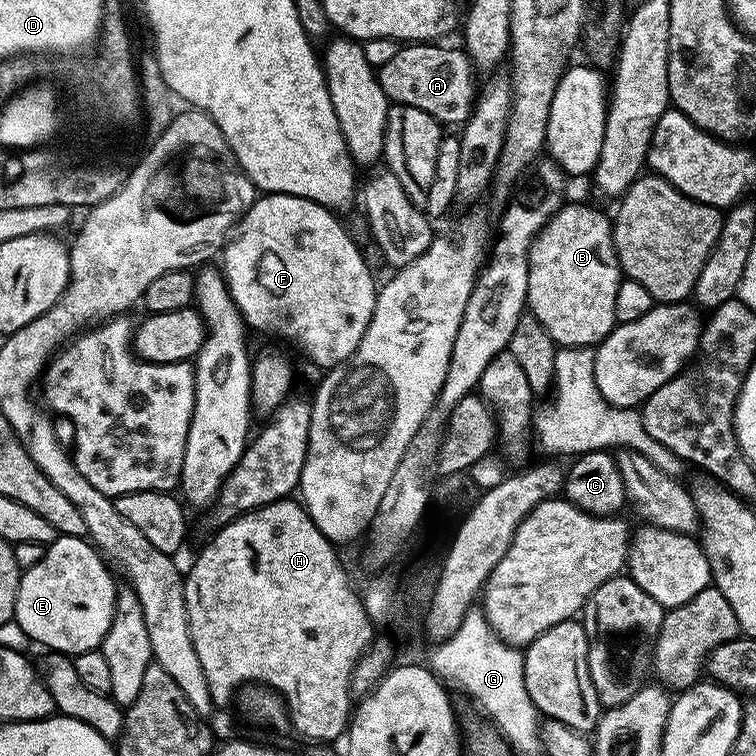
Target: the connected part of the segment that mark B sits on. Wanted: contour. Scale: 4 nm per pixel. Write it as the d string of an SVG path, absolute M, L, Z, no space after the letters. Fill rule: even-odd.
M568 202L557 210L550 222L546 222L546 226L532 243L528 255L528 308L557 345L566 348L596 346L605 340L617 325L614 298L618 298L622 273L616 257L612 225L613 221L609 217L607 220L598 209L590 208L586 204Z

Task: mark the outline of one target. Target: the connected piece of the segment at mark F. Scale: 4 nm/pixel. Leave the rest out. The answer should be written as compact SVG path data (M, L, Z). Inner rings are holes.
M277 192L264 194L255 200L248 213L240 219L240 223L229 235L222 249L224 281L230 290L230 298L236 303L240 313L244 315L245 325L249 329L257 328L258 331L265 332L268 336L277 336L280 340L288 339L290 343L297 344L321 370L335 368L337 364L343 364L344 361L351 358L354 350L358 350L358 346L362 342L362 334L367 330L370 318L374 314L378 291L377 281L372 281L372 272L368 269L368 264L364 261L359 246L352 242L351 234L340 225L340 220L336 216L339 215L333 209L323 208L318 202L307 200L301 196L278 194Z

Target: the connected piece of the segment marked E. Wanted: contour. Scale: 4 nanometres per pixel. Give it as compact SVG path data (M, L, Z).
M57 535L53 544L47 545L44 556L34 566L23 569L16 599L15 621L22 626L29 641L45 644L45 649L65 654L90 652L103 645L110 630L112 615L116 609L118 584L108 573L109 565L99 551L85 537Z

